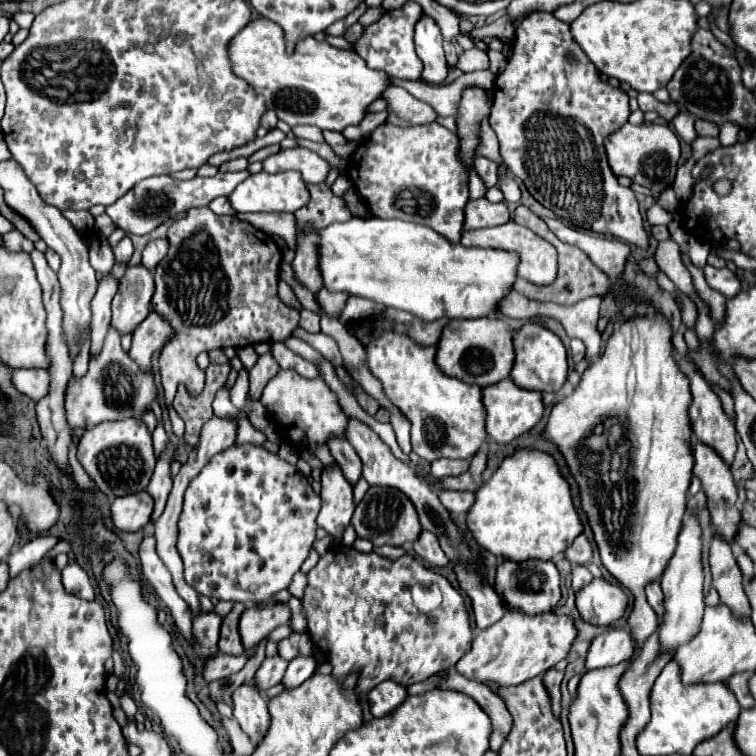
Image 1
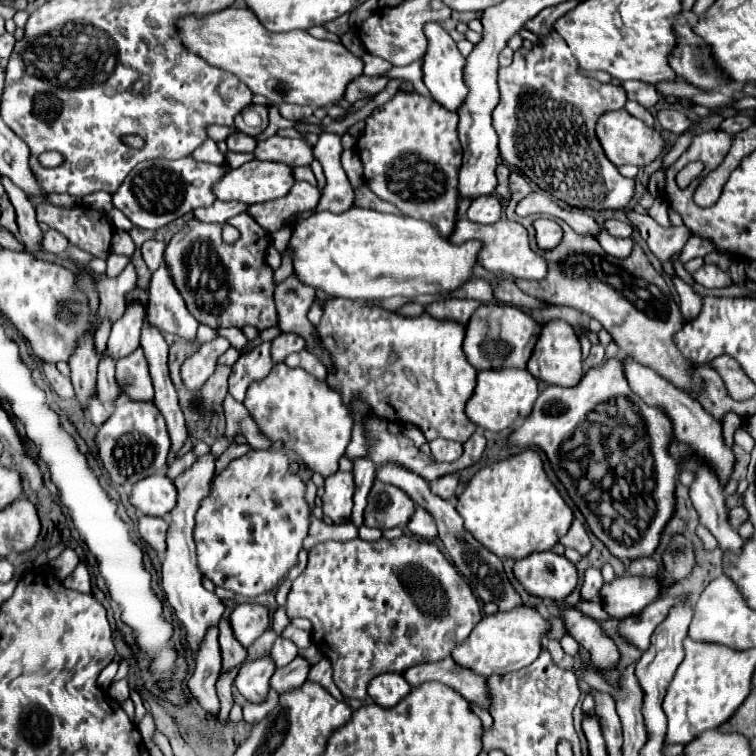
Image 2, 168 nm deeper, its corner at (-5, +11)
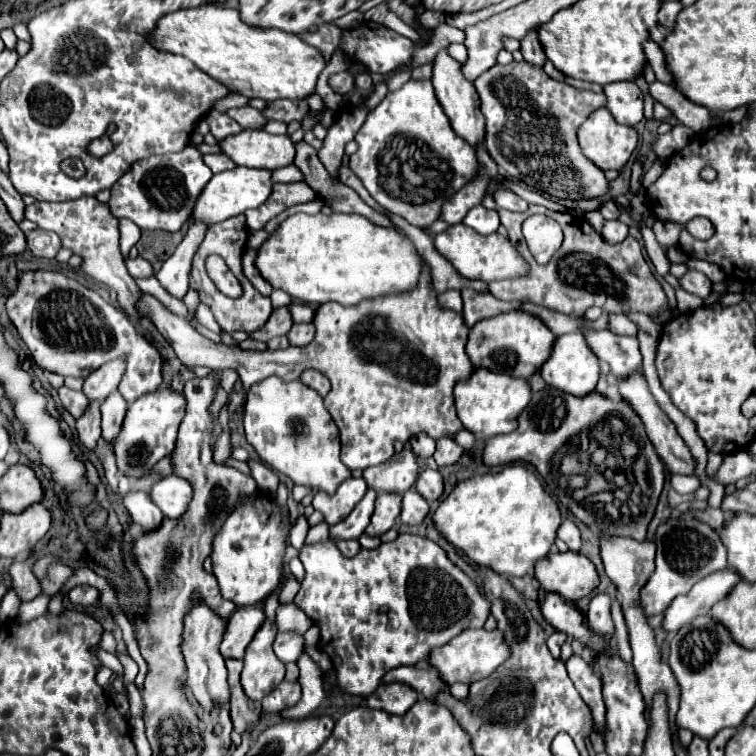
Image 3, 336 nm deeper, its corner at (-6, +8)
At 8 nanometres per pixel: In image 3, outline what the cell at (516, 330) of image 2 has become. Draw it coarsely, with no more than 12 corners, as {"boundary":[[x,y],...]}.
{"boundary":[[536,315],[478,321],[474,367],[528,379],[550,357],[554,333]]}

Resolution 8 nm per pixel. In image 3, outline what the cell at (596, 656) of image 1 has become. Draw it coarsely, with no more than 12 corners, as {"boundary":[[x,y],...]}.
{"boundary":[[732,567],[704,577],[664,613],[678,631],[708,615],[742,579]]}

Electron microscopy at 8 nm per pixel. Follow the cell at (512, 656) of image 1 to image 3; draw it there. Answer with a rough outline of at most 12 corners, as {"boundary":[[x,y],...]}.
{"boundary":[[468,629],[430,651],[446,687],[486,679],[510,657],[504,635]]}

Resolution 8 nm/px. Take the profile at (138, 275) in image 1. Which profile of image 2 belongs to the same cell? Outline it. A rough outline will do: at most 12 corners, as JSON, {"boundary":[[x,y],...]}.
{"boundary":[[127,304],[113,322],[107,352],[127,356],[139,346],[141,304]]}

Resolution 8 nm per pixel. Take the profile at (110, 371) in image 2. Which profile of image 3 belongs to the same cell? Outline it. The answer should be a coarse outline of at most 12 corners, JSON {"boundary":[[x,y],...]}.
{"boundary":[[110,393],[102,405],[102,439],[112,447],[128,403]]}

